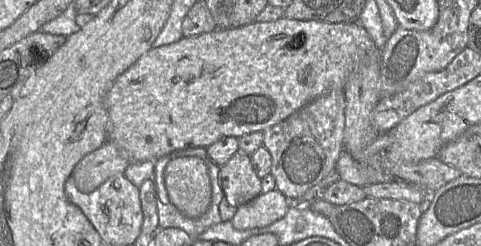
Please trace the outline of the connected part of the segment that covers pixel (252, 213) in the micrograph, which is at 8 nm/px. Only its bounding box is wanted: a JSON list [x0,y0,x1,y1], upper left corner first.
[231,189,291,230]

